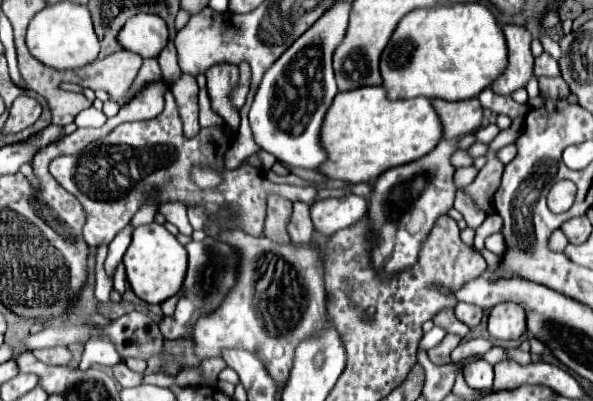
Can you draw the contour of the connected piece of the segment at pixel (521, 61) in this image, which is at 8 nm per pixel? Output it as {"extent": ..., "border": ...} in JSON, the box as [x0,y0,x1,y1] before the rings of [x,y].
{"extent":[492,27,534,95],"border":[[[502,27],[508,45],[508,67],[504,75],[500,75],[492,83],[492,91],[496,95],[512,95],[516,89],[526,87],[530,77],[534,75],[534,57],[530,53],[530,33],[524,27]]]}

